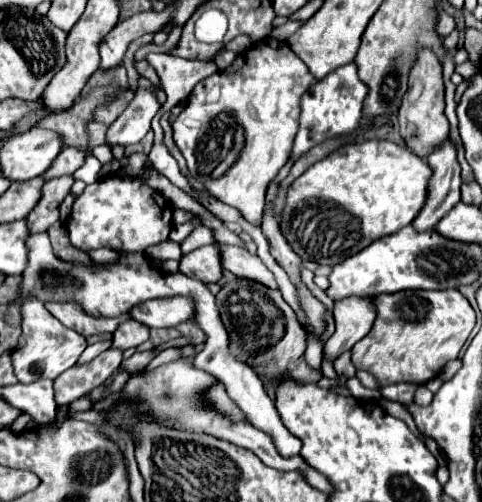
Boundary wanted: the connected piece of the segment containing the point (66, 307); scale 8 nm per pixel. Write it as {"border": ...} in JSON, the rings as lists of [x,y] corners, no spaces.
{"border":[[[47,303],[47,309],[53,317],[57,317],[65,327],[73,329],[73,331],[79,331],[81,335],[89,337],[89,335],[95,335],[95,333],[113,333],[117,329],[119,323],[127,321],[129,315],[123,313],[115,319],[93,319],[89,315],[85,315],[77,305],[73,303]]]}

